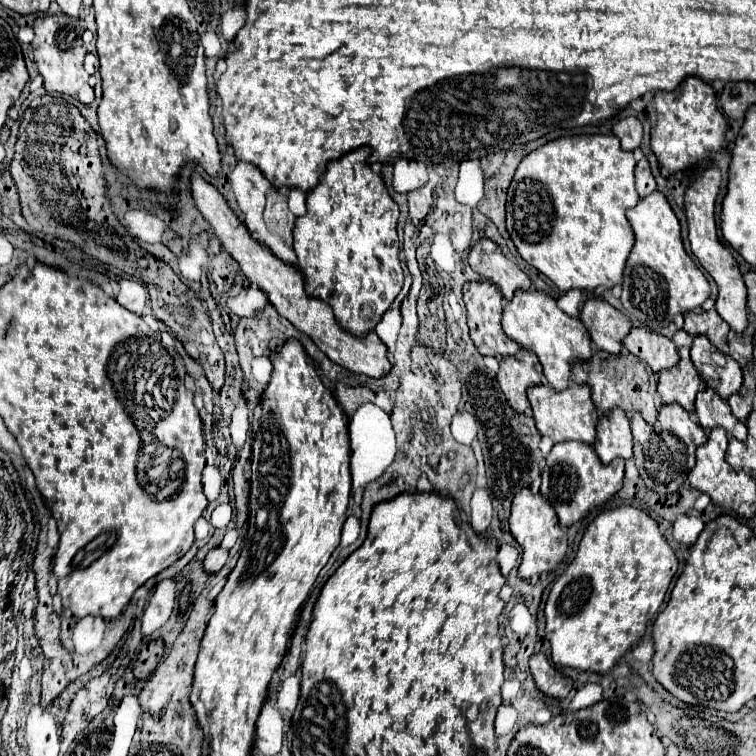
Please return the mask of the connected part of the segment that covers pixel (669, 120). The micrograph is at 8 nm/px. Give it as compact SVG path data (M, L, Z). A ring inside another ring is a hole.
M687 77L681 83L681 89L677 87L675 91L655 93L647 105L647 113L651 121L653 117L657 121L651 127L651 149L659 159L659 163L667 167L671 173L683 171L685 167L709 157L711 153L723 147L727 119L717 109L713 87L701 81L699 77Z

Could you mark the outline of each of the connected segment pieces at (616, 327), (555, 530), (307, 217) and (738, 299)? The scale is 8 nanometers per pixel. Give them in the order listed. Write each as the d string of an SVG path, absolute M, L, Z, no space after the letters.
M587 299L579 311L579 319L587 327L593 343L611 355L621 351L621 341L631 329L631 321L605 299Z
M523 489L515 495L509 517L509 531L523 549L519 565L519 575L523 579L537 579L541 573L551 571L563 561L567 553L567 535L559 527L555 509L547 503L547 499L541 493L531 493L531 489Z
M355 149L345 157L331 163L325 173L325 185L307 193L307 213L297 217L293 227L293 249L297 253L297 269L305 277L307 295L331 305L339 327L355 337L367 335L391 307L399 291L403 289L403 269L399 263L399 241L397 241L397 217L399 207L391 199L381 175L371 171L367 163L369 149Z
M713 165L713 167L705 169L687 187L687 191L685 191L685 215L687 215L687 225L689 225L689 243L691 243L693 255L699 259L703 269L717 283L717 289L719 289L719 297L715 301L717 313L729 323L729 327L735 333L743 333L743 329L747 327L747 301L745 301L747 299L747 289L743 287L743 277L739 273L735 257L731 255L731 251L725 245L721 245L721 241L717 237L715 199L717 199L717 193L719 193L719 185L721 185L721 173L719 173L719 167Z

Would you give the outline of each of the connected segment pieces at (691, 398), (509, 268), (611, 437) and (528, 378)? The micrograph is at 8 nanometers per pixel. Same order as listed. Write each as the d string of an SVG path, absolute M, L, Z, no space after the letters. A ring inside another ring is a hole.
M679 347L679 357L681 359L675 367L659 373L657 393L661 395L663 403L679 403L685 411L691 413L695 409L695 395L707 385L691 363L689 347Z
M481 239L471 247L469 265L483 279L493 281L505 299L511 299L517 289L531 287L529 277L513 261L509 261L501 253L501 247L491 239Z
M611 409L607 415L601 415L593 447L605 465L611 463L615 457L621 459L633 457L633 437L629 417L625 415L623 409Z
M524 348L519 350L516 357L515 355L503 357L499 373L497 373L499 387L501 387L507 403L517 413L523 413L529 409L525 391L529 385L541 383L541 377L543 377L543 371L538 357Z

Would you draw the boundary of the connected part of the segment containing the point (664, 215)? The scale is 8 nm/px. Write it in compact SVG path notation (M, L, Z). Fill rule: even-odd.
M653 191L627 211L635 243L623 273L621 303L629 317L651 331L661 331L671 317L681 311L693 311L709 297L709 281L683 249L681 227L663 193Z

